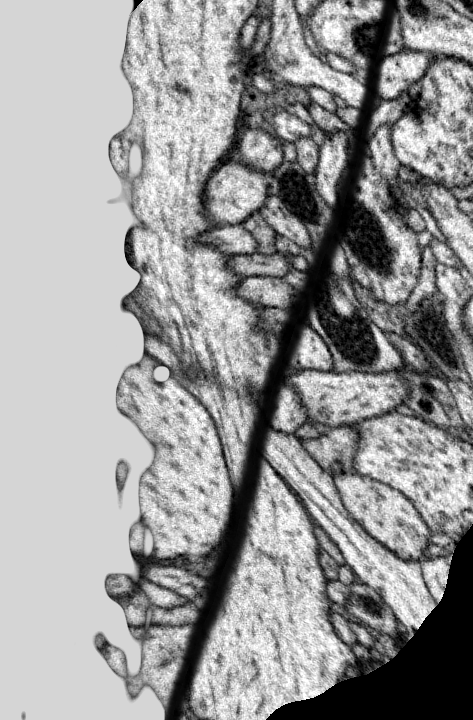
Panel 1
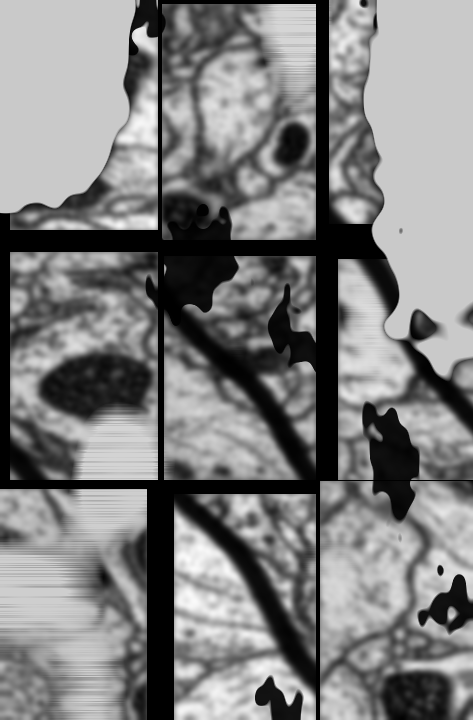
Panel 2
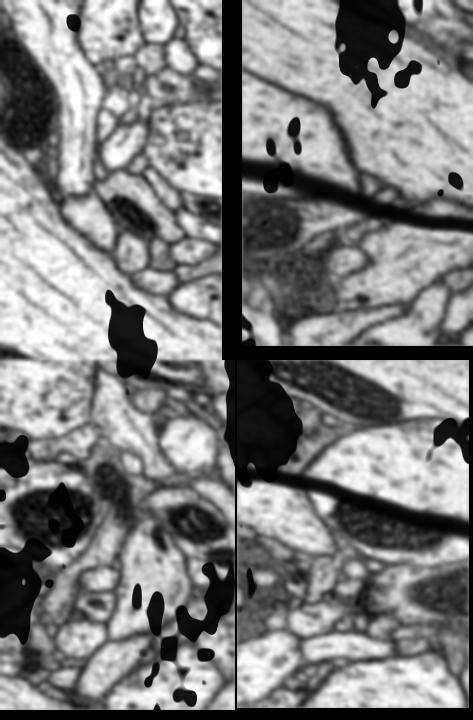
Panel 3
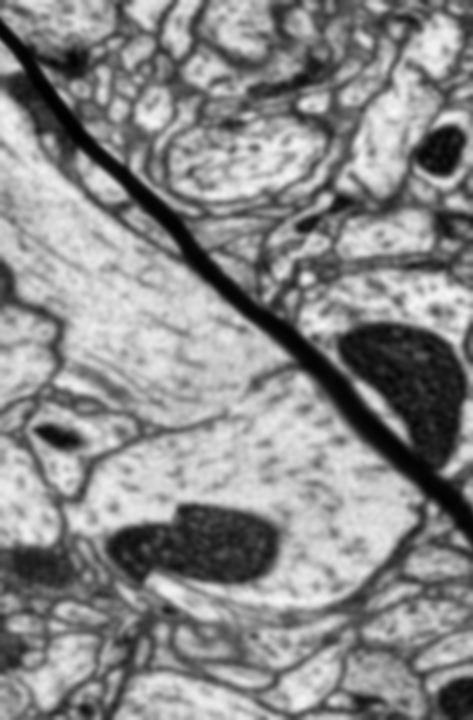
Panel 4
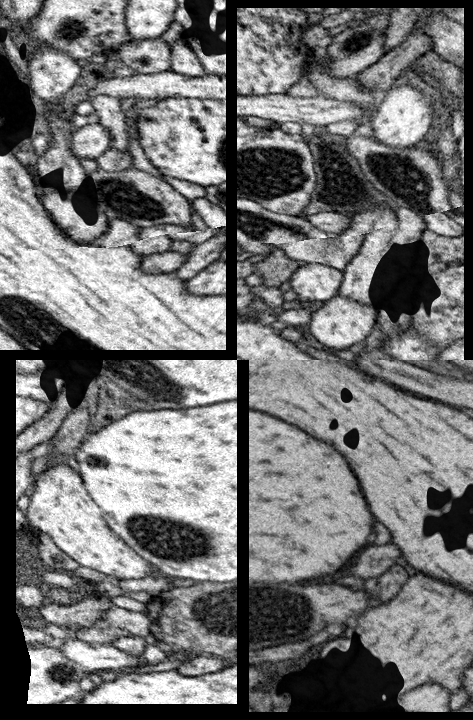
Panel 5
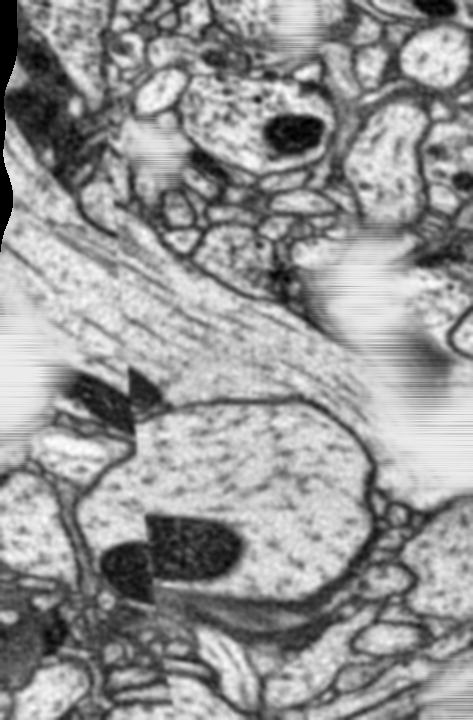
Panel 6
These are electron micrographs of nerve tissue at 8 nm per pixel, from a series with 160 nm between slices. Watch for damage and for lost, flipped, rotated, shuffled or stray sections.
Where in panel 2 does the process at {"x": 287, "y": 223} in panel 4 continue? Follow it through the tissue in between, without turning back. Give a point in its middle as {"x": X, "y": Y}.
{"x": 176, "y": 209}

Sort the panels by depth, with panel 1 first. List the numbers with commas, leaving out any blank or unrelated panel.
1, 5, 3, 6, 4, 2

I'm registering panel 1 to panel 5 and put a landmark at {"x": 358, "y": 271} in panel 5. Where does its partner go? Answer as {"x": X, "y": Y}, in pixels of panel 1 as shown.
{"x": 360, "y": 373}

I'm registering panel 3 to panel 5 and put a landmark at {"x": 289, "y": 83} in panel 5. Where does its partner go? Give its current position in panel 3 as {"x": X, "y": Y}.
{"x": 72, "y": 421}

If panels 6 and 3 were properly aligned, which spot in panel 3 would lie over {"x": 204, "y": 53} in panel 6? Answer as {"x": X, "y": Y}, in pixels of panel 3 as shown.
{"x": 186, "y": 80}

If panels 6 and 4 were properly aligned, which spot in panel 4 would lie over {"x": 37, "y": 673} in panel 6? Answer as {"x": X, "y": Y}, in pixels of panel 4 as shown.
{"x": 33, "y": 670}

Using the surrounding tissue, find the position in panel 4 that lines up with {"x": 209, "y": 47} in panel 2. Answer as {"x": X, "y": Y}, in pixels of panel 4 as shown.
{"x": 370, "y": 64}

